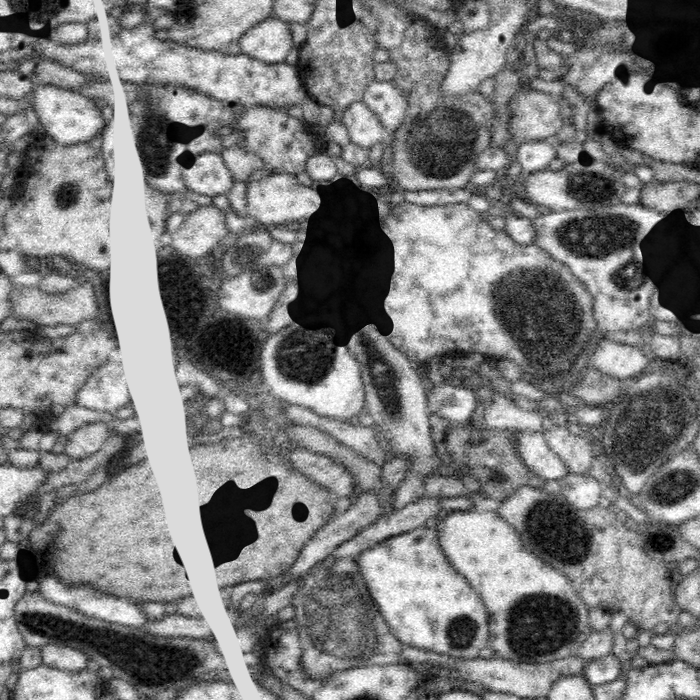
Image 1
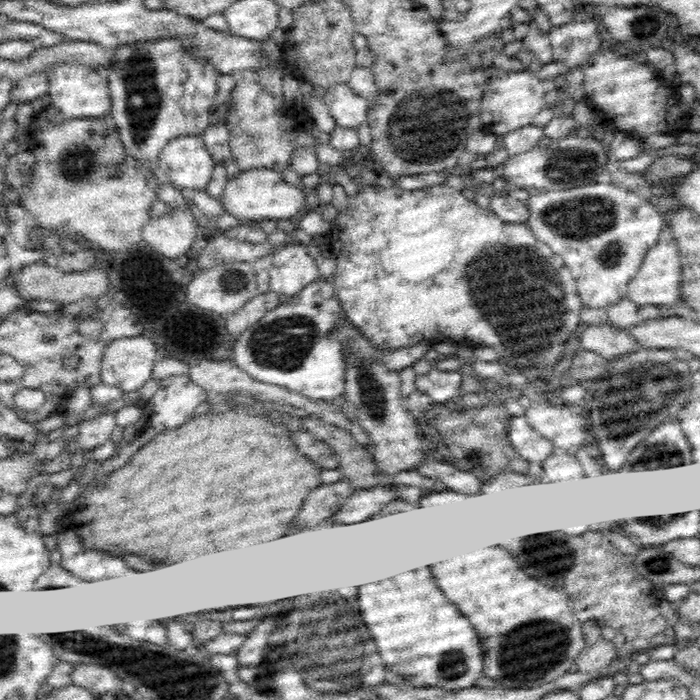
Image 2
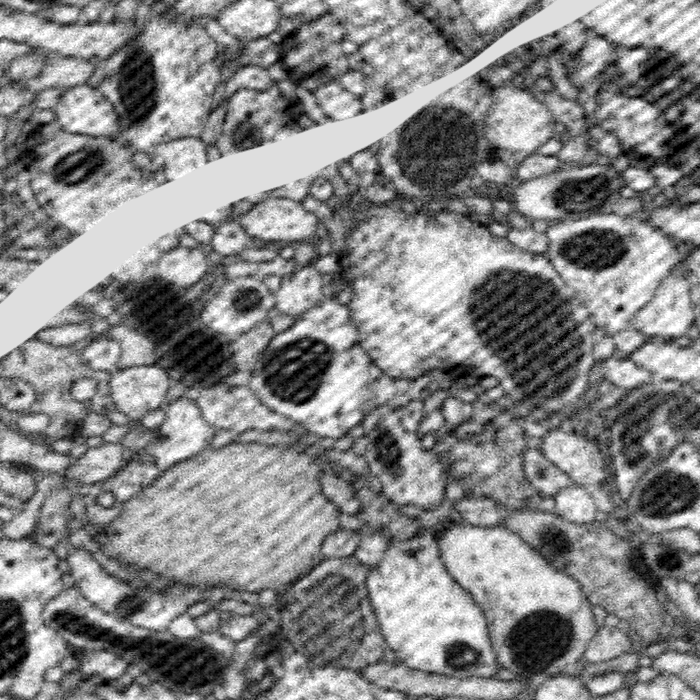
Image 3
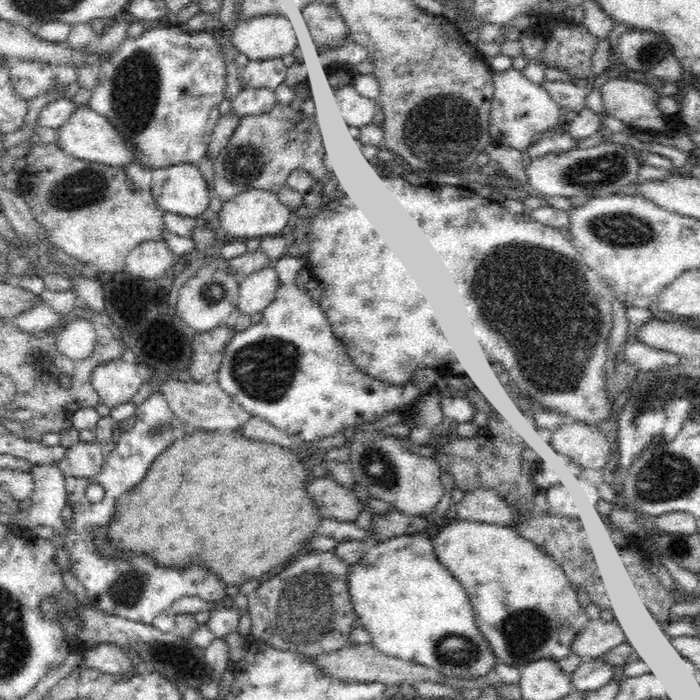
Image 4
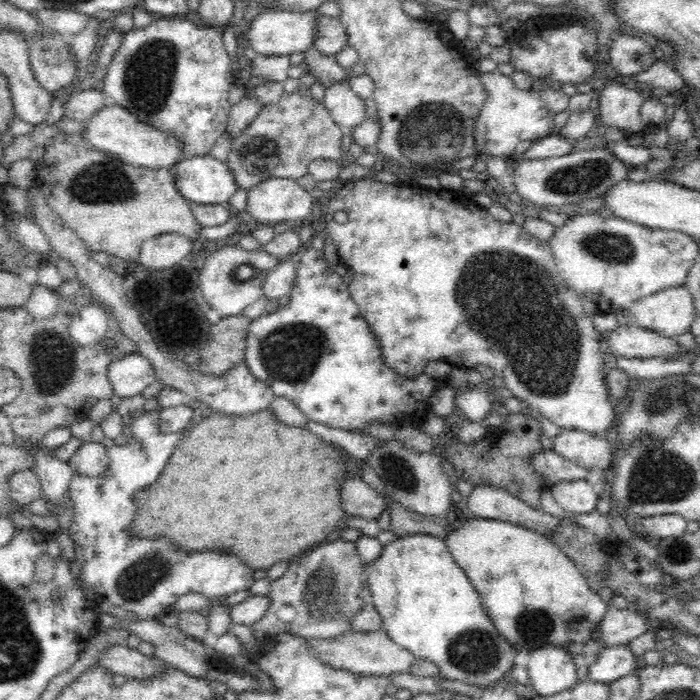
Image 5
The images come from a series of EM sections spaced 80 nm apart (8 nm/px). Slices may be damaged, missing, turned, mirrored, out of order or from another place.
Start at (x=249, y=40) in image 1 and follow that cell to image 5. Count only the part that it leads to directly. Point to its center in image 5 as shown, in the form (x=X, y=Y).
(x=271, y=32)

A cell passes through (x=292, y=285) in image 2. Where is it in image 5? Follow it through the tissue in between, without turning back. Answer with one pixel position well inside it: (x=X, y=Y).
(x=280, y=282)

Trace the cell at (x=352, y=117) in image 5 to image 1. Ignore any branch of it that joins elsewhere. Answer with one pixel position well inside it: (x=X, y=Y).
(x=363, y=126)

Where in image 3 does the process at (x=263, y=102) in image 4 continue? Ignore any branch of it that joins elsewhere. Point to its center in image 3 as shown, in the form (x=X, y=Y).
(x=256, y=78)

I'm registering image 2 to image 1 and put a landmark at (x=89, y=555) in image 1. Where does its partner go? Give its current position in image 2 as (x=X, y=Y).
(x=106, y=531)

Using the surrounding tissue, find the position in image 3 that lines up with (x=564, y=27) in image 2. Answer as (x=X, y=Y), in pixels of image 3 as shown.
(x=574, y=59)

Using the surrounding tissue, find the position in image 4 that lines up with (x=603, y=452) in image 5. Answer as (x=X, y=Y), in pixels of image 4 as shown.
(x=609, y=449)

